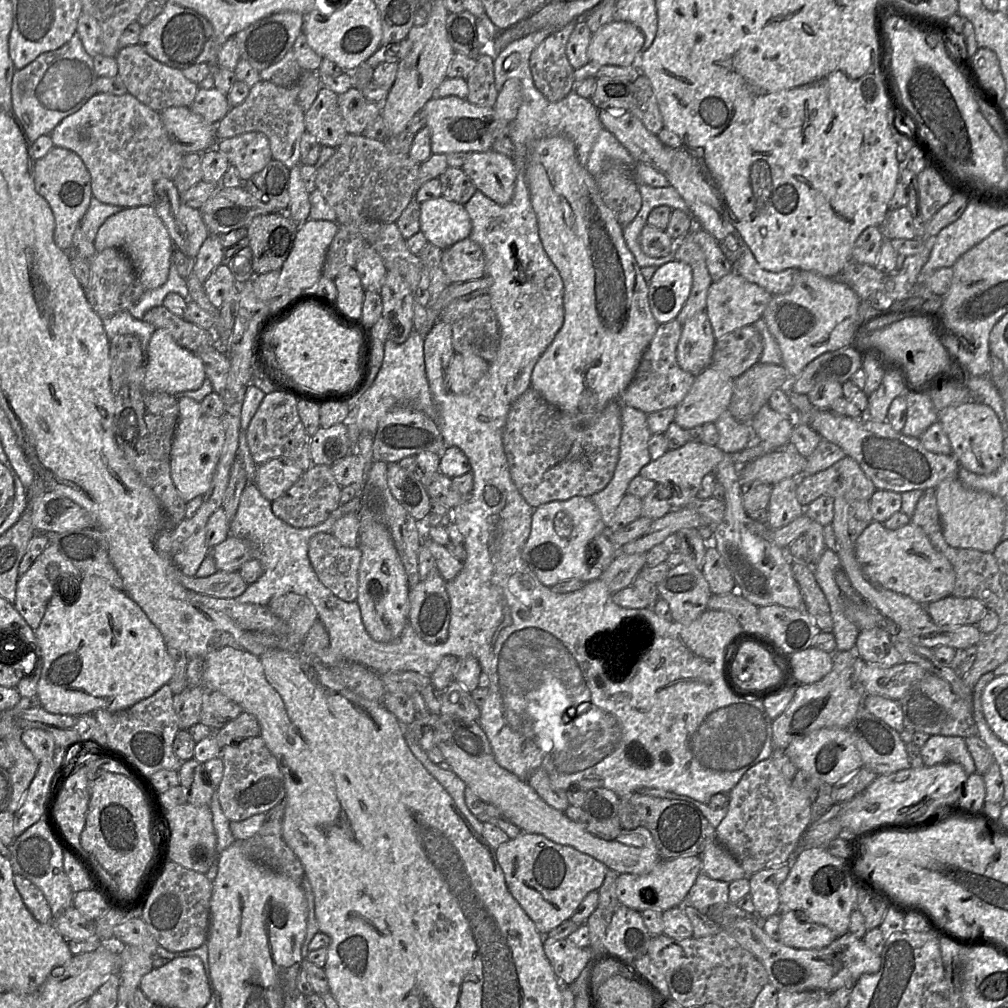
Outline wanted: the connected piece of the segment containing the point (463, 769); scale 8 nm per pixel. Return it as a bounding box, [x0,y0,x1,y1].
[434,714,661,875]

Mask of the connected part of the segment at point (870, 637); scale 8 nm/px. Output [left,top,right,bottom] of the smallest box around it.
[855,629,902,668]

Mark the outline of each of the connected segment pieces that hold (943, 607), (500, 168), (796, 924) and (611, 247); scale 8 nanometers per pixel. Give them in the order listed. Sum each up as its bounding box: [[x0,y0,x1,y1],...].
[[925,595,988,626],[461,150,517,205],[779,910,837,949],[526,136,658,415]]

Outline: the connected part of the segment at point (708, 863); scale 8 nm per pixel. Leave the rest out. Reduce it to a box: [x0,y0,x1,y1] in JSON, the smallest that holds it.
[698,841,746,883]

